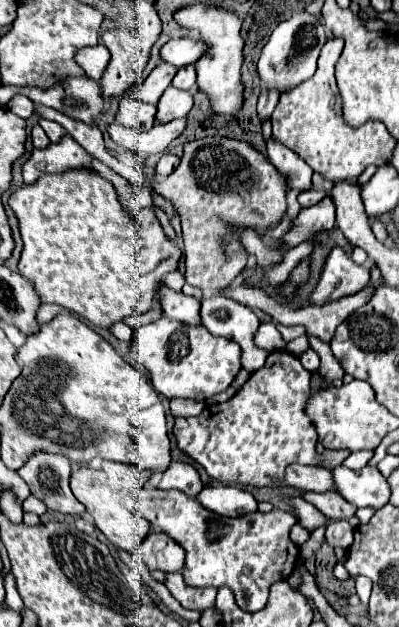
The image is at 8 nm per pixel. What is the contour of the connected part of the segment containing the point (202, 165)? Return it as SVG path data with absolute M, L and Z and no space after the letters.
M36 104L34 114L38 118L54 120L66 128L66 132L94 158L106 162L110 168L126 178L133 186L148 184L162 196L166 196L178 210L182 218L184 234L184 264L186 264L186 282L204 290L204 292L222 292L246 266L248 254L236 236L226 244L222 236L232 232L234 226L258 226L262 232L272 224L280 222L286 214L286 180L278 170L258 154L250 144L230 140L230 138L204 138L184 146L184 156L180 166L168 177L155 175L146 178L138 170L129 170L104 146L102 132L96 126L82 124L68 118L52 108Z

